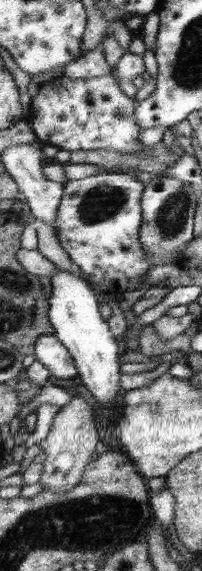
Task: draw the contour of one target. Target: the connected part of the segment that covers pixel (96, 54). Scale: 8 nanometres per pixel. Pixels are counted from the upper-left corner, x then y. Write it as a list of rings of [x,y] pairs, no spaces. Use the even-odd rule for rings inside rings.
[[[102,44],[97,48],[85,52],[81,57],[66,62],[62,71],[62,77],[69,79],[87,79],[89,77],[99,77],[110,73],[110,68],[103,58],[104,51]]]

